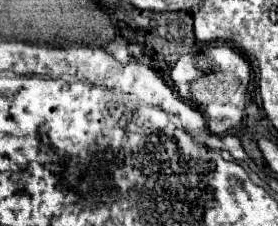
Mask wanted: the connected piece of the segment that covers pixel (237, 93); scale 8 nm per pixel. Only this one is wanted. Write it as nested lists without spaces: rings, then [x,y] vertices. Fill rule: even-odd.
[[[229,45],[207,47],[201,53],[183,55],[171,71],[171,79],[179,95],[183,99],[193,101],[207,115],[207,127],[215,135],[225,133],[227,129],[235,127],[241,121],[249,77],[251,67],[247,59],[241,57],[237,51],[233,51]]]

